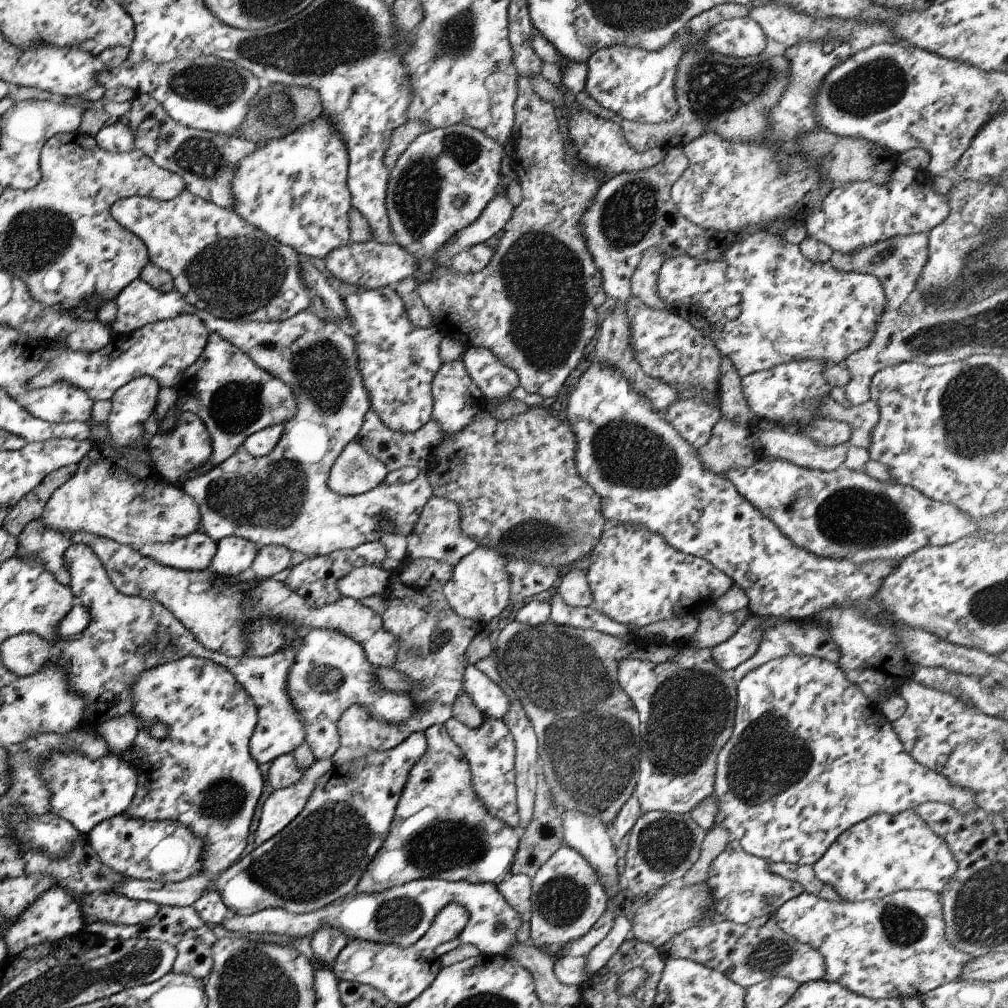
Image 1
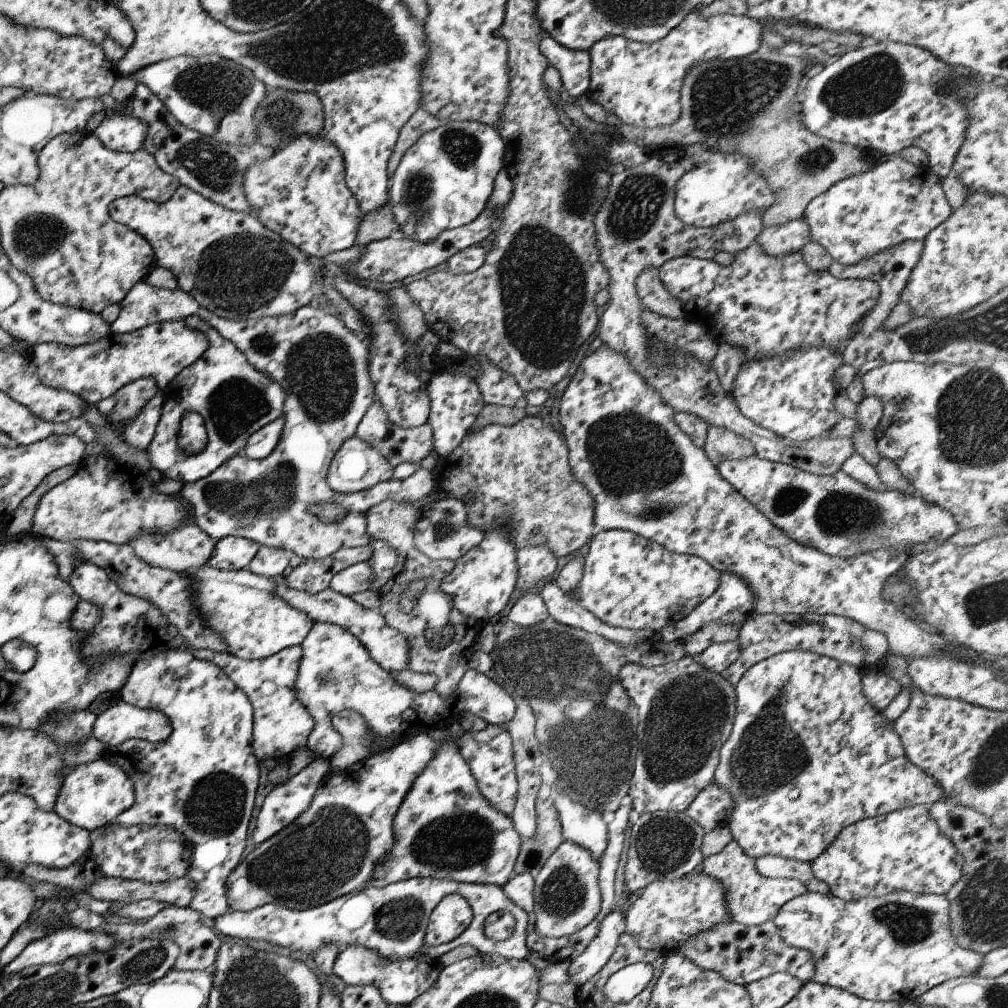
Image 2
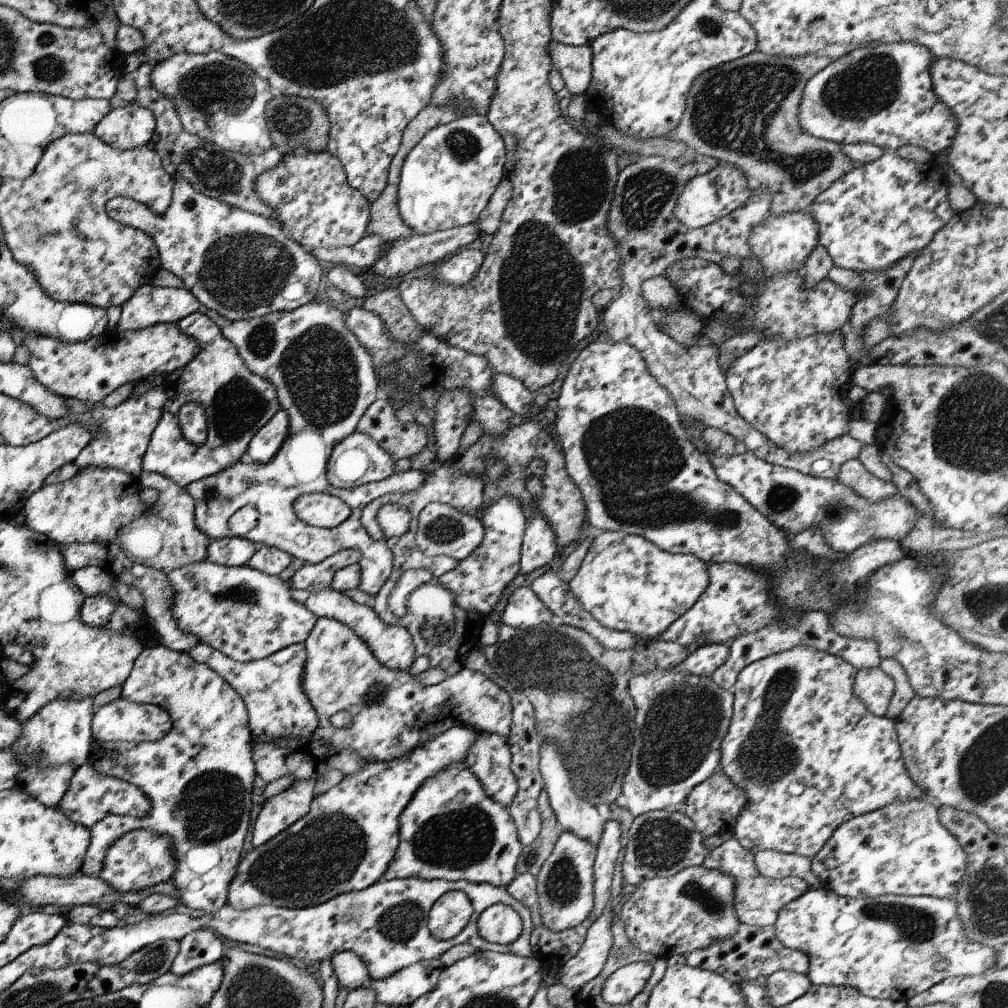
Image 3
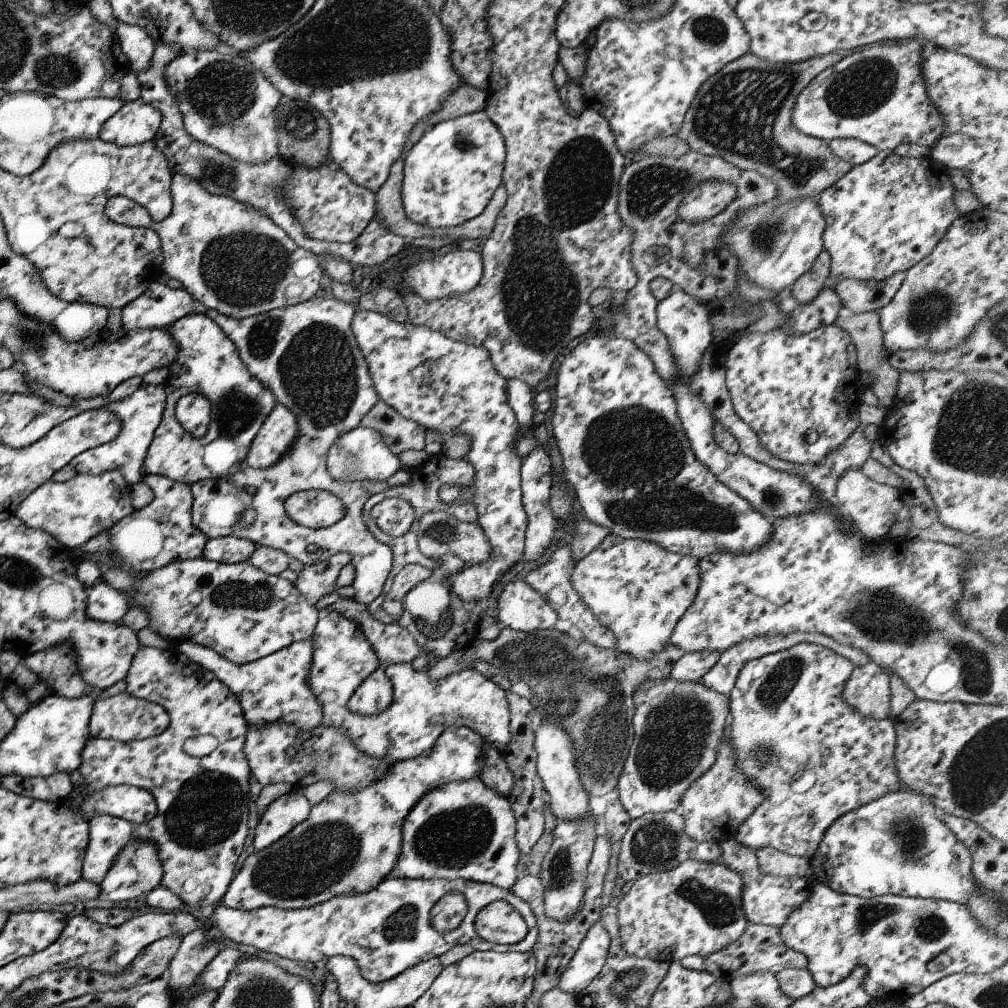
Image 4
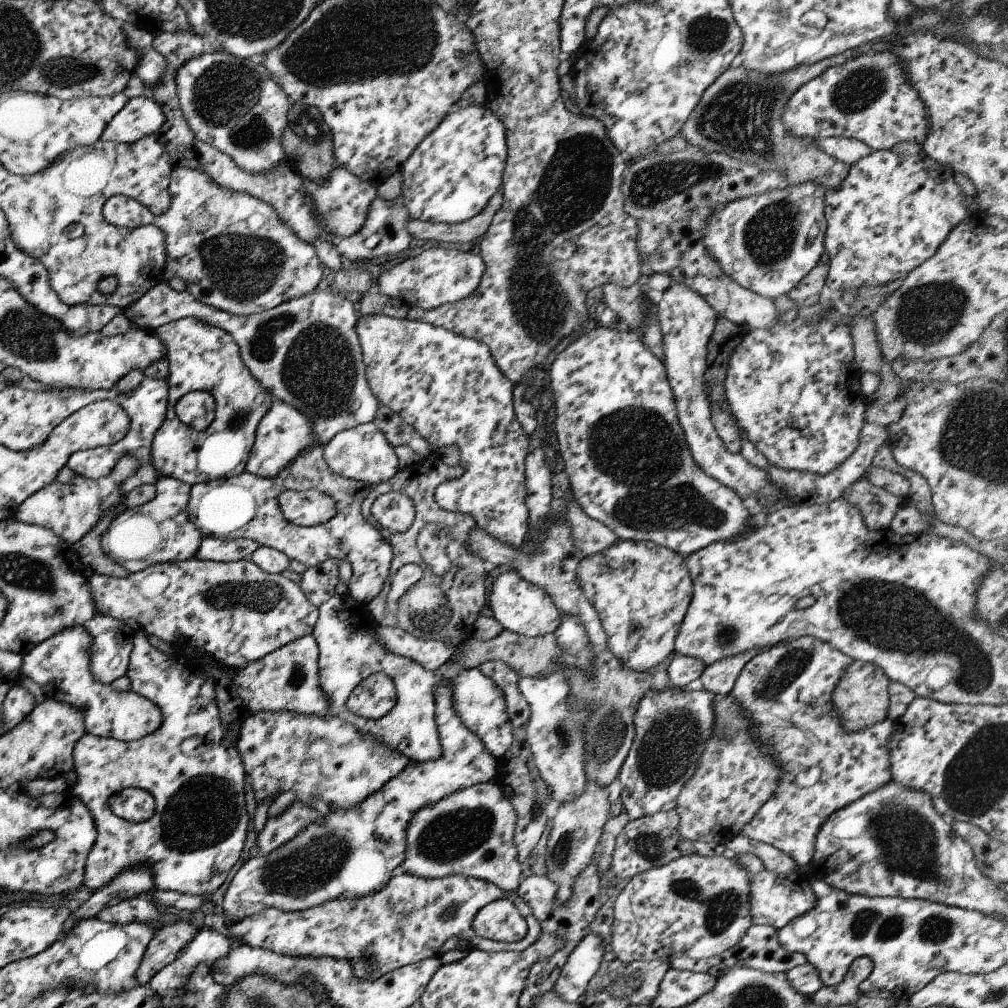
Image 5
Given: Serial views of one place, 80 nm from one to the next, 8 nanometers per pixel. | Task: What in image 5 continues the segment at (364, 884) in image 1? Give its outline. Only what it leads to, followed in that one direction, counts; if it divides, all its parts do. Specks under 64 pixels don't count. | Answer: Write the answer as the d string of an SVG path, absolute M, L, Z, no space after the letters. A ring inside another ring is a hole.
M487 781L460 788L436 803L414 812L405 831L403 860L394 873L426 879L462 874L494 884L502 891L514 892L521 882L521 866L512 836L516 814L497 784Z

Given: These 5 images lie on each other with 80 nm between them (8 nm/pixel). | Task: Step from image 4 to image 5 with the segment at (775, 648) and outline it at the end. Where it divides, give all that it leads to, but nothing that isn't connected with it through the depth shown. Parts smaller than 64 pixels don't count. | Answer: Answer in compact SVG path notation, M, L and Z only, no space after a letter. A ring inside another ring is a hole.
M752 648L743 652L724 656L709 664L703 669L699 680L703 689L712 692L715 698L725 697L730 694L733 683L743 665L755 655L767 650L767 648Z

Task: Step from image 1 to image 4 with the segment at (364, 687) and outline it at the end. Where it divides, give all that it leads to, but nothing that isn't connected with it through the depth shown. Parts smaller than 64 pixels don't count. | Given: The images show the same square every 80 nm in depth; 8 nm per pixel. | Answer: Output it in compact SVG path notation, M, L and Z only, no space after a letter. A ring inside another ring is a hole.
M321 610L318 612L318 619L310 636L310 643L312 657L307 675L307 686L319 703L322 716L320 722L324 727L333 727L343 731L351 744L365 756L386 763L394 763L419 755L426 755L431 750L435 739L449 725L470 728L485 743L495 745L495 748L499 750L503 750L510 741L509 700L504 690L473 668L449 673L446 677L433 681L424 671L413 670L410 663L386 666L384 673L392 684L393 700L385 710L377 714L363 716L362 714L352 713L347 708L347 701L355 692L355 689L379 667L378 658L363 633L356 627L355 623L344 619L336 612Z

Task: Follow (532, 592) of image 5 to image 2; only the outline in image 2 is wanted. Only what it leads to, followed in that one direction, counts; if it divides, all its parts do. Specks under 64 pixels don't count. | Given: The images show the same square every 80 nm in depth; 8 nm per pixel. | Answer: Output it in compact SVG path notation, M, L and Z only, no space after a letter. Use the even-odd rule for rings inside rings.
M526 593L511 607L507 622L517 627L530 627L549 618L544 602L539 595Z

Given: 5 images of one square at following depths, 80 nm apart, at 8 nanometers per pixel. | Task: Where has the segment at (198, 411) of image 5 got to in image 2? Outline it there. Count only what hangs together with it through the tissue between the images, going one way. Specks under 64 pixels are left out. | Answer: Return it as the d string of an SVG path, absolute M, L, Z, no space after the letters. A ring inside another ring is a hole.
M183 413L176 436L177 446L185 455L198 455L207 444L204 420L197 413Z

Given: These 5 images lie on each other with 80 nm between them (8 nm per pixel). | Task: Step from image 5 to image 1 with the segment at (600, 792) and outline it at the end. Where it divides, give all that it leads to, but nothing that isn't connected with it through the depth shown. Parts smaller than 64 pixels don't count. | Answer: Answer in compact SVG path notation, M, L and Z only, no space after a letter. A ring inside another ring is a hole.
M559 847L547 859L547 862L544 862L537 869L537 872L531 878L530 885L529 938L531 938L532 946L547 955L555 964L555 961L565 958L565 956L560 955L562 947L565 947L571 941L580 939L587 934L588 930L592 929L592 926L603 914L608 898L589 863L571 847Z

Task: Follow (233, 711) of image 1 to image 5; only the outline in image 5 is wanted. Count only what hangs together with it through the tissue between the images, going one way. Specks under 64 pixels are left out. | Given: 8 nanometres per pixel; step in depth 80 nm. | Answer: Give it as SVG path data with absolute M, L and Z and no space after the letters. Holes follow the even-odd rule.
M141 629L134 632L133 648L125 675L129 679L131 692L150 700L159 708L162 716L159 728L139 740L127 743L85 733L72 748L72 770L76 774L76 783L69 791L89 809L96 832L84 862L82 884L89 890L97 890L122 870L143 864L149 866L152 872L154 890L209 897L225 882L225 876L237 862L249 822L243 795L243 778L246 774L235 744L239 728L225 728L220 721L215 700L215 683L210 674L183 652L160 652L149 645L146 635ZM191 736L203 736L209 750L195 758L181 754L179 744ZM127 787L146 790L154 798L153 814L147 820L138 823L126 821L109 810L107 799L112 792Z

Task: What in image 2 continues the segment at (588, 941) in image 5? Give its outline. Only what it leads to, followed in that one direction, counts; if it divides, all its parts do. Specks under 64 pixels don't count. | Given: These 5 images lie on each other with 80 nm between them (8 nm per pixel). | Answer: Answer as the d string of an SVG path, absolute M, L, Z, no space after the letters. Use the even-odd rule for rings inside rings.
M611 911L604 916L596 935L582 950L579 956L571 960L568 966L568 982L581 986L609 960L618 945L618 938L624 932L624 916Z

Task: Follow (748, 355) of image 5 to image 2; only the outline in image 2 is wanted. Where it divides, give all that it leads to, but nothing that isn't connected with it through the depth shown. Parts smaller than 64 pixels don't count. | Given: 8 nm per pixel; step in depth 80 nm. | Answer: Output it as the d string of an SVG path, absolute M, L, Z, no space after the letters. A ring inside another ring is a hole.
M811 347L785 351L782 355L761 359L760 361L743 362L733 381L732 398L745 418L755 424L790 441L826 436L828 430L836 424L840 414L833 407L833 397L839 390L833 382L834 372L840 364L841 352L833 352L825 347Z

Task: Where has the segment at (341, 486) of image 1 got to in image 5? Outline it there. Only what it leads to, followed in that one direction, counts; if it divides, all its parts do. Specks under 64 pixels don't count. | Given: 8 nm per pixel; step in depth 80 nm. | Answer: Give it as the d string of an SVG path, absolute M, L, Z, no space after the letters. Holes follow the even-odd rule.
M371 422L338 432L324 446L322 457L329 470L345 480L379 484L389 480L397 472L397 457L383 433Z

